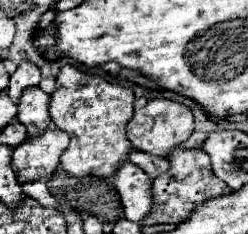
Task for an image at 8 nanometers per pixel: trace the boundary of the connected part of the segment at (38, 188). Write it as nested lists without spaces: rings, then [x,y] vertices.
[[[37,180],[37,182],[29,182],[29,184],[21,184],[21,186],[25,188],[27,196],[35,198],[35,200],[37,200],[39,204],[43,204],[45,208],[55,208],[55,210],[59,210],[59,204],[57,204],[57,200],[51,196],[51,192],[47,190],[45,180]]]

